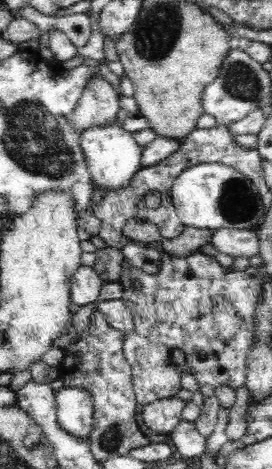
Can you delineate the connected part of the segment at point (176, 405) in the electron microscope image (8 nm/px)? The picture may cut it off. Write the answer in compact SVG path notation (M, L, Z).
M175 396L160 398L142 408L142 420L150 430L158 434L171 433L182 420L180 417L186 402Z

